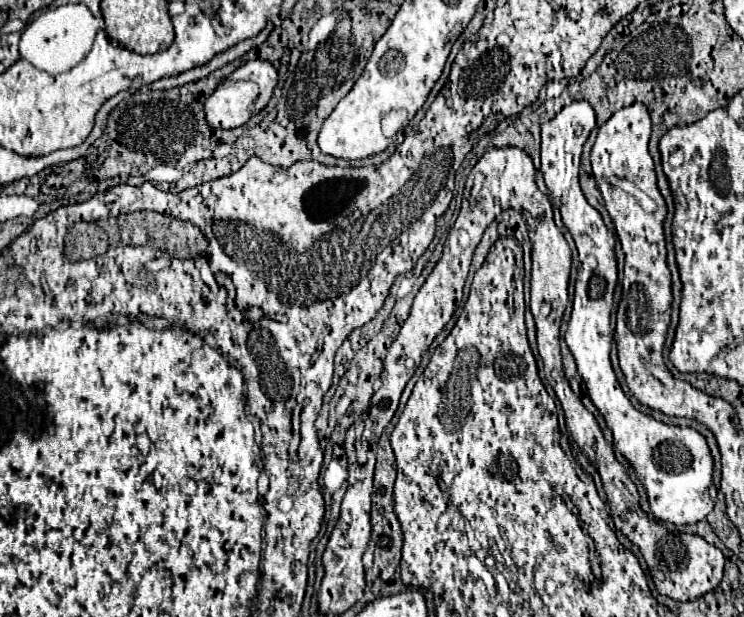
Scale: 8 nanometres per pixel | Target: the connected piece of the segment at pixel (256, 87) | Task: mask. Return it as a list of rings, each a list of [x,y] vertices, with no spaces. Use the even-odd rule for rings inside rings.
[[[248,60],[246,64],[238,66],[232,74],[228,74],[220,86],[214,90],[210,98],[204,102],[204,114],[206,124],[210,128],[238,128],[246,124],[254,114],[266,108],[268,100],[272,98],[272,92],[278,82],[276,68],[266,60]]]

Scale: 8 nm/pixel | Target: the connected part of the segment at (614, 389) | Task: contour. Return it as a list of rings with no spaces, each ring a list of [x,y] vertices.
[[[586,100],[564,106],[548,124],[542,126],[542,174],[554,202],[560,208],[562,222],[572,234],[581,268],[576,278],[574,310],[568,322],[564,340],[574,354],[578,372],[586,384],[588,396],[604,416],[608,428],[614,434],[614,444],[622,456],[634,468],[638,480],[648,492],[650,510],[658,520],[680,524],[696,524],[704,520],[716,502],[716,488],[712,484],[712,466],[708,444],[694,428],[668,426],[652,416],[642,414],[624,396],[616,374],[610,364],[610,348],[613,335],[610,328],[610,312],[614,304],[614,291],[618,283],[618,268],[615,254],[616,238],[608,232],[602,216],[592,208],[579,183],[579,168],[582,146],[596,126],[596,114]]]

